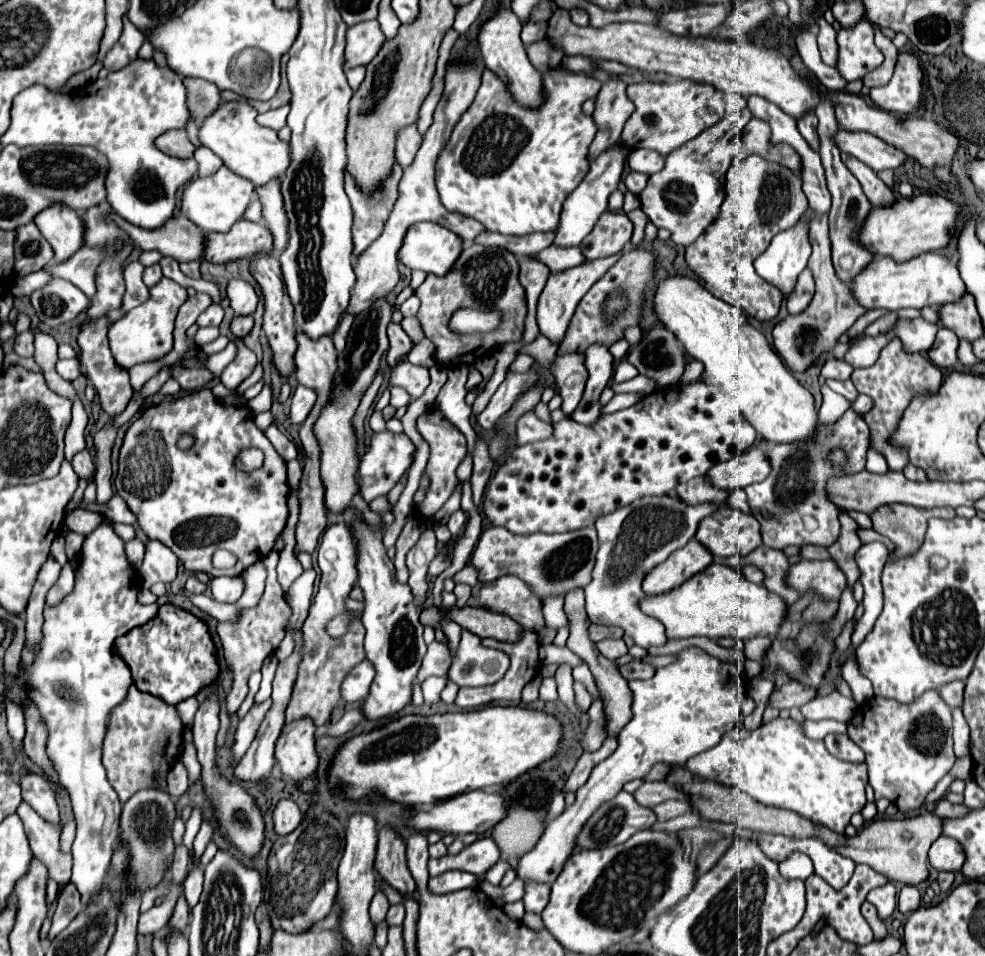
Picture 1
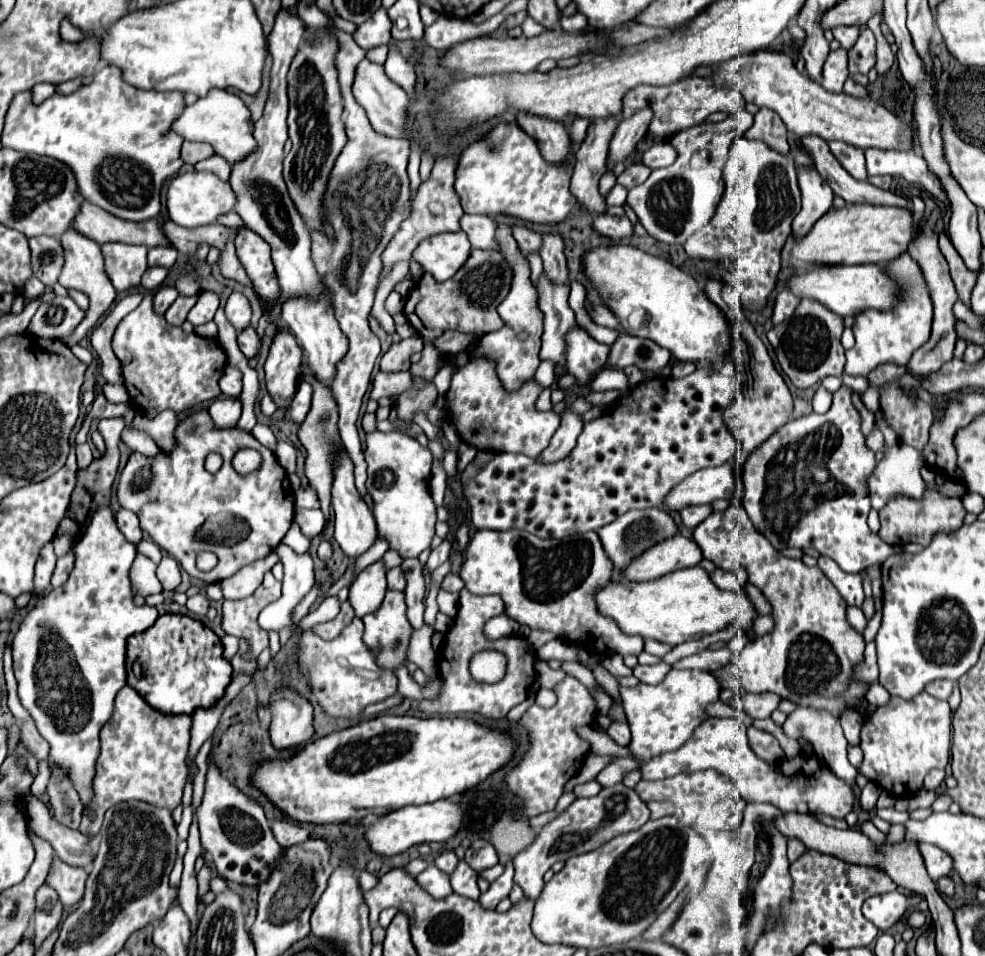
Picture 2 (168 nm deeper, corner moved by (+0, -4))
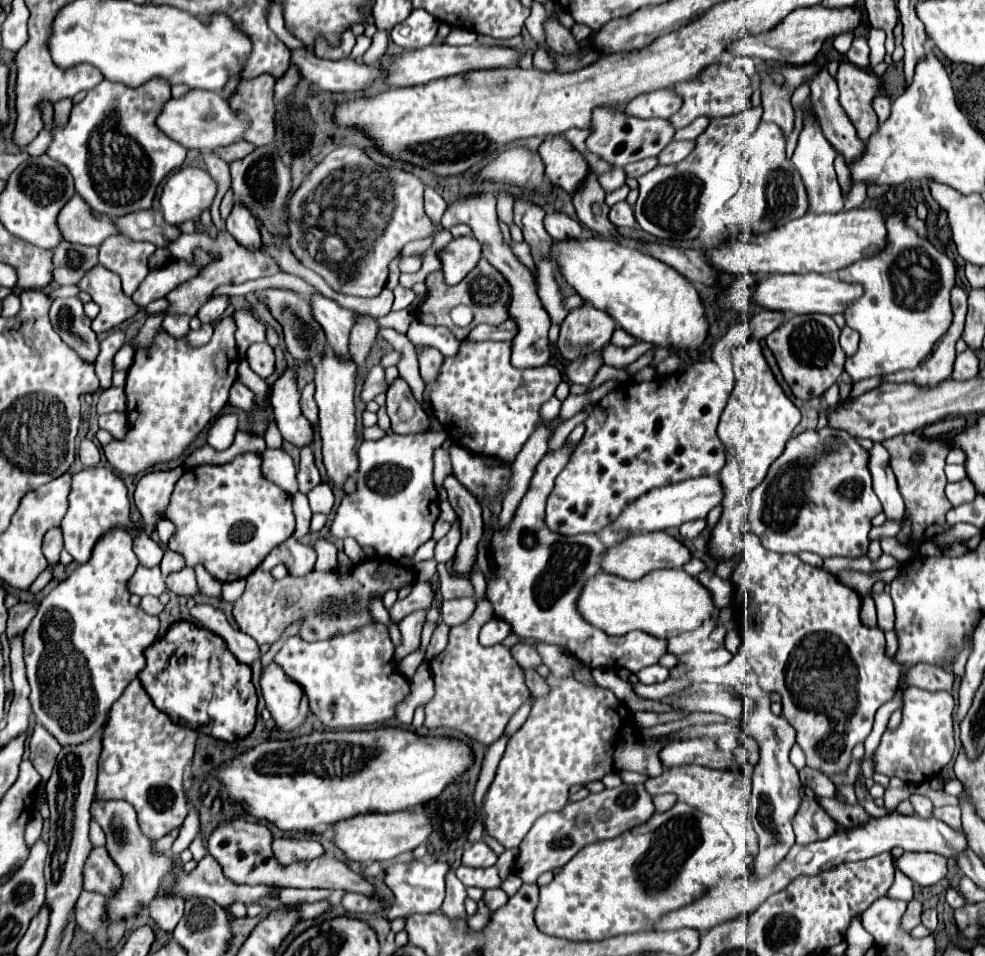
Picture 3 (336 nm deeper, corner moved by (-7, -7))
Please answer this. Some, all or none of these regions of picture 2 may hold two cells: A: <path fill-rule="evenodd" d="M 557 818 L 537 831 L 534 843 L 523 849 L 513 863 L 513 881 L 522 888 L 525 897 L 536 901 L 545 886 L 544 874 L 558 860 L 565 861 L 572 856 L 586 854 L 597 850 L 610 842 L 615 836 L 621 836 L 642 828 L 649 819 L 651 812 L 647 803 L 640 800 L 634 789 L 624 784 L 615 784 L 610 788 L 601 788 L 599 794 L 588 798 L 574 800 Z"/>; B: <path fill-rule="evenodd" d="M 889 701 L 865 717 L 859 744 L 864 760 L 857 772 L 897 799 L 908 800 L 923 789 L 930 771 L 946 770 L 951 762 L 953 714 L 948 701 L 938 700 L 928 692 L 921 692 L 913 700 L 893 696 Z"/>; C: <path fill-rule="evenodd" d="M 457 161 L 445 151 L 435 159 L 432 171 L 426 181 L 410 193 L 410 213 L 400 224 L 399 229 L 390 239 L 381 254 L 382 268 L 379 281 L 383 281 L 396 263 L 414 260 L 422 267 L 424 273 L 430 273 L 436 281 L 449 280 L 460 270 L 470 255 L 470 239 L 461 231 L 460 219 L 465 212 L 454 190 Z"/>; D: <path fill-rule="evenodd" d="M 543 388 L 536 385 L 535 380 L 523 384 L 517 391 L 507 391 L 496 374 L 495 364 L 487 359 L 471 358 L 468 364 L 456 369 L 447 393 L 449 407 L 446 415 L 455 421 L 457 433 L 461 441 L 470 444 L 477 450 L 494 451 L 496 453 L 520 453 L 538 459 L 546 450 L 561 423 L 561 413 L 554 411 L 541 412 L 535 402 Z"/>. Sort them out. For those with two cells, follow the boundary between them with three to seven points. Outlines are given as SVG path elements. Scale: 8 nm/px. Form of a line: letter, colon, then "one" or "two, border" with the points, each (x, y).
A: one
B: one
C: two, border (460, 231), (444, 231), (422, 239), (411, 252), (411, 257)
D: one

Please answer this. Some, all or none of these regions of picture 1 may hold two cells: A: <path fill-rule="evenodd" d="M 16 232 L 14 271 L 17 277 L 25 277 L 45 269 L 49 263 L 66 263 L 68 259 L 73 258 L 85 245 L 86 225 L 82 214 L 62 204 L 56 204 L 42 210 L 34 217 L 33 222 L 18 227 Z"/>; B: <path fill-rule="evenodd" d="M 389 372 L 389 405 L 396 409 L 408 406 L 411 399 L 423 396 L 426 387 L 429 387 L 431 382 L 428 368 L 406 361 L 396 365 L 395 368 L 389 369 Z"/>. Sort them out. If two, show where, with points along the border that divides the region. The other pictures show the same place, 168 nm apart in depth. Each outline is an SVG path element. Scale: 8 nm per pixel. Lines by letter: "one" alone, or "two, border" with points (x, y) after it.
A: two, border (34, 221), (39, 232), (53, 249), (53, 262)
B: two, border (389, 389), (393, 385), (398, 385), (411, 398)

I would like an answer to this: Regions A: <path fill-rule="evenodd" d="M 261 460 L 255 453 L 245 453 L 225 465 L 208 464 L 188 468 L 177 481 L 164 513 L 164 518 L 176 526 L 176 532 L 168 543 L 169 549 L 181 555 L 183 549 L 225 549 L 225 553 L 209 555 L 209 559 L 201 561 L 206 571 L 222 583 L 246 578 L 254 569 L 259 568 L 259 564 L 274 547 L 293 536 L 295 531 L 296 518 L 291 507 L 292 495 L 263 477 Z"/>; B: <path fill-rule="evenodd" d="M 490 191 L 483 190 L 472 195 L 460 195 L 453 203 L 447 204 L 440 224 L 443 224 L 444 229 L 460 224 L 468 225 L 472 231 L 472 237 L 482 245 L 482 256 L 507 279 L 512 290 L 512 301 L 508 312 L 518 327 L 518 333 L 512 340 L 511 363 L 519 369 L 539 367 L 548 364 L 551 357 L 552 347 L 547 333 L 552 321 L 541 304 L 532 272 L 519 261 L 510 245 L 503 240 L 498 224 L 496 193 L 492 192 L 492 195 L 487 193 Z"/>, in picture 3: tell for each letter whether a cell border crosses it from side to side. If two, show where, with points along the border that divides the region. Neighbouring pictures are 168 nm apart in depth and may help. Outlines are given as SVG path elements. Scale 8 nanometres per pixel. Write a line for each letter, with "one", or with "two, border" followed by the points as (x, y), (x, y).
A: one
B: one

